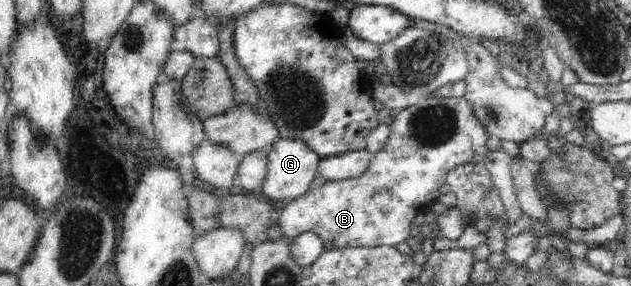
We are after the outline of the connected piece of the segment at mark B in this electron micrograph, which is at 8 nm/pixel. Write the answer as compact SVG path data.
M432 95L419 100L415 105L397 111L390 127L391 135L387 145L382 151L373 154L369 169L360 177L327 181L319 188L310 188L304 197L285 203L285 207L275 216L282 235L294 238L303 232L312 231L323 240L326 250L399 245L410 236L413 219L424 213L426 207L440 196L439 190L446 187L447 173L459 165L469 163L476 152L485 149L490 137L487 128L473 115L472 105L464 97Z

